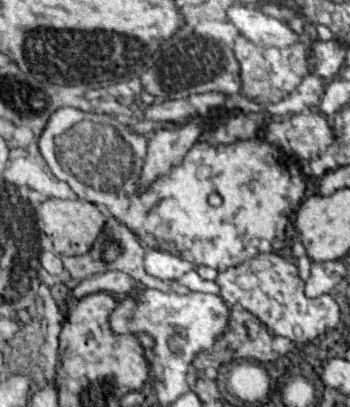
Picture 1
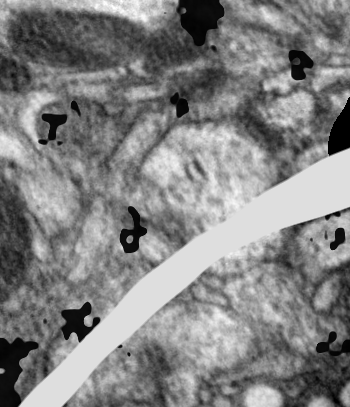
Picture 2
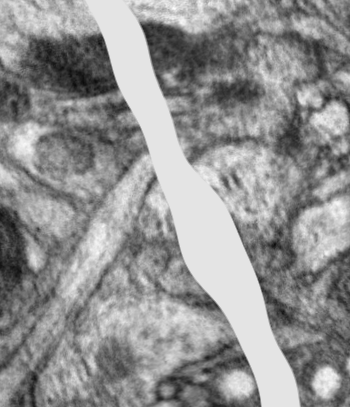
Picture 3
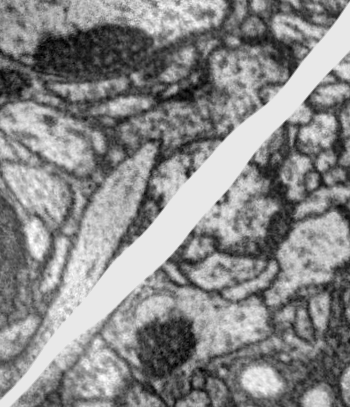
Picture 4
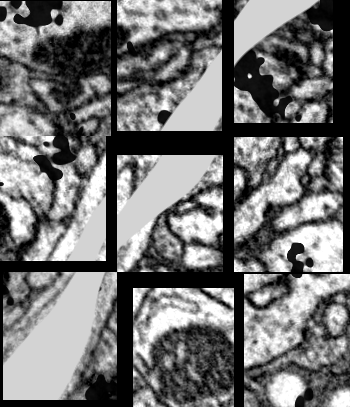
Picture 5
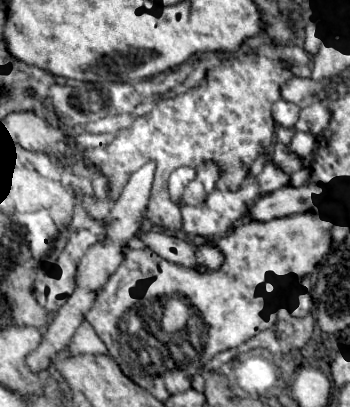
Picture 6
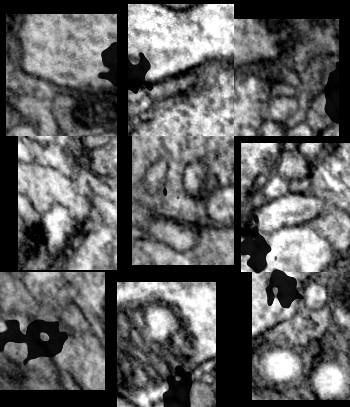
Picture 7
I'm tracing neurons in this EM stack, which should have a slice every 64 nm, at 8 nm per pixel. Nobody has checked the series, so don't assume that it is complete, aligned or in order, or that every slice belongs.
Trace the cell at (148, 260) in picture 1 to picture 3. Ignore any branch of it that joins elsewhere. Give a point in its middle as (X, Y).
(154, 261)

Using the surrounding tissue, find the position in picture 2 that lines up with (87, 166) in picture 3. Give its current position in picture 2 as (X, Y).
(85, 137)

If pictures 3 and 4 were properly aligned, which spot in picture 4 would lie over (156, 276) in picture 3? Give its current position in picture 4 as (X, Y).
(192, 275)

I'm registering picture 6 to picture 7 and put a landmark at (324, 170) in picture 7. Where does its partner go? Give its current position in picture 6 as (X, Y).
(317, 163)

